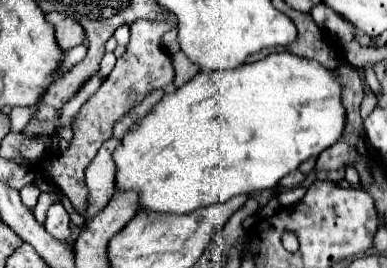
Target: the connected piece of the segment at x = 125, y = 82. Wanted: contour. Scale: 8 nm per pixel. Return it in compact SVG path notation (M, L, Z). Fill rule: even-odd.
M170 19L170 23L136 21L130 25L132 35L130 35L126 53L116 61L116 67L112 69L112 73L102 81L100 89L82 105L82 109L78 111L78 115L72 121L72 131L74 131L72 143L68 145L66 151L50 153L48 165L38 165L38 173L44 173L54 187L58 187L64 195L68 195L68 199L72 201L72 205L76 207L76 211L80 215L84 215L86 195L88 195L86 183L84 183L84 169L94 159L100 145L112 137L112 125L124 113L128 113L134 105L138 105L146 93L150 93L154 89L162 89L164 85L172 83L172 79L174 79L170 55L160 45L162 35L168 29L172 29L174 25L176 25L174 19Z

